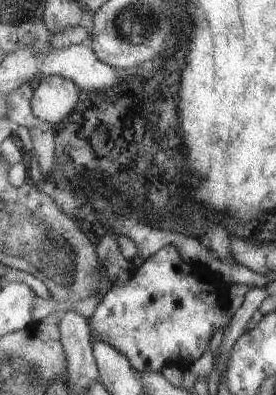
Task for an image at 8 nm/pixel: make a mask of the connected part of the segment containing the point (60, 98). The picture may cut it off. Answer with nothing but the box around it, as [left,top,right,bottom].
[30,75,79,126]

